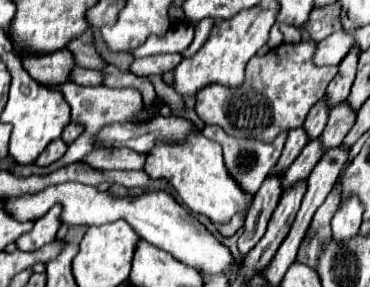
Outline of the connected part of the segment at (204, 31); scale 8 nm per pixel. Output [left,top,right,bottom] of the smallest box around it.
[181,18,214,57]

